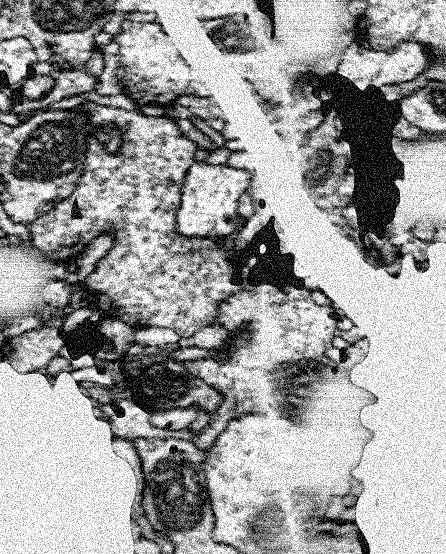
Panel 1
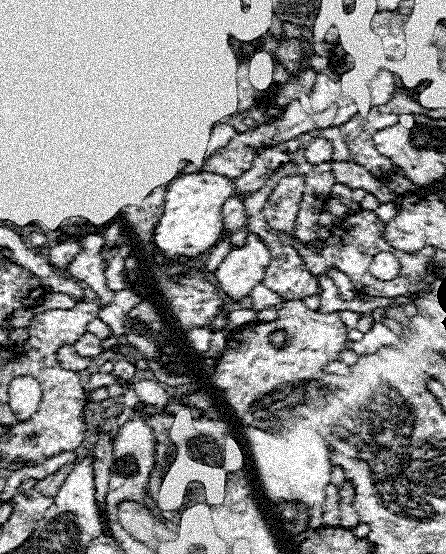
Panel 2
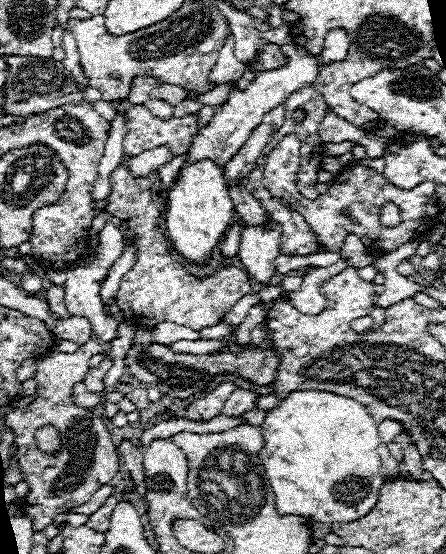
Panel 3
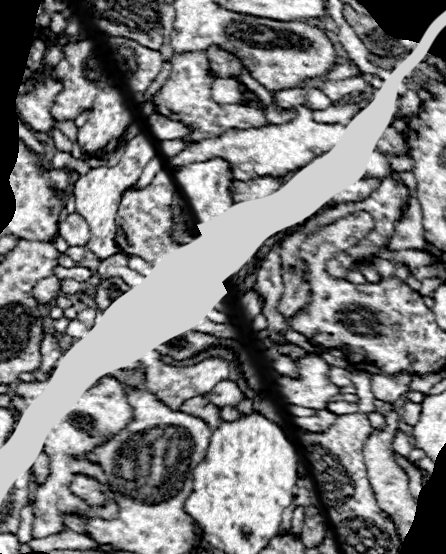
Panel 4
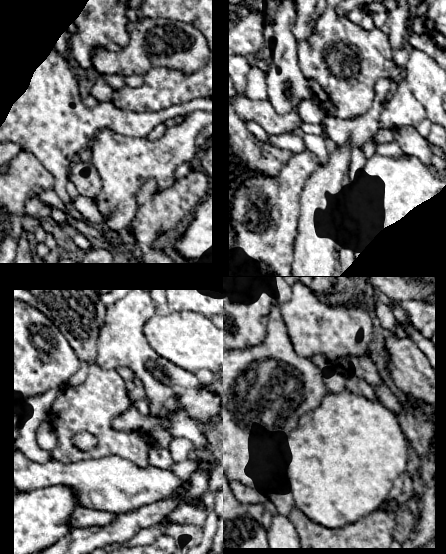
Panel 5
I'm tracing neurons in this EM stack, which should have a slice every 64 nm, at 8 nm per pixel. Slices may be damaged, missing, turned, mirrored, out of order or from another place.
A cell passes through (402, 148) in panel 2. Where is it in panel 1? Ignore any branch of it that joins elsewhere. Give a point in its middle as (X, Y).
(439, 109)

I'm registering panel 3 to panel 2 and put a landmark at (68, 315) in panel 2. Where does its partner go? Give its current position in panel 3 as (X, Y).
(73, 355)

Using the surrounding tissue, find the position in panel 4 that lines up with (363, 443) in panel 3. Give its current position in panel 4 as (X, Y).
(276, 496)

